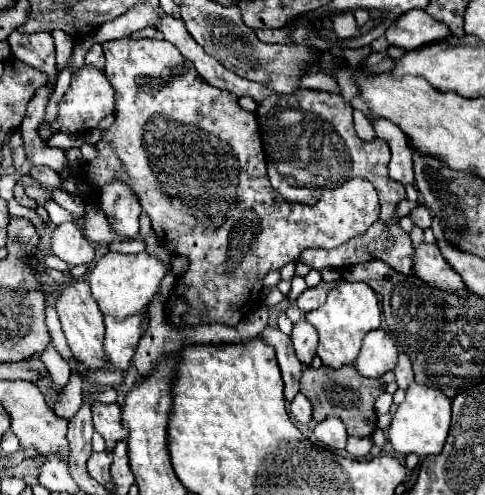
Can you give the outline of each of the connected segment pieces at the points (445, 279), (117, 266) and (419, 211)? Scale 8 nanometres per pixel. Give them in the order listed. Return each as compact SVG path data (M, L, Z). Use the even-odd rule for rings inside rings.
M420 242L414 246L414 274L426 284L432 284L446 292L464 292L462 278L458 272L454 272L454 268L450 268L450 264L446 264L436 244Z
M108 252L104 254L90 272L90 294L98 304L104 316L112 316L114 320L124 320L134 314L144 314L148 302L156 294L160 280L168 272L168 266L162 264L158 258L150 256L148 252L140 254L118 254Z
M424 204L416 206L416 208L410 212L410 218L412 218L412 222L414 222L416 226L420 226L420 228L428 228L430 222L432 222L430 212L428 212L428 208L426 208Z

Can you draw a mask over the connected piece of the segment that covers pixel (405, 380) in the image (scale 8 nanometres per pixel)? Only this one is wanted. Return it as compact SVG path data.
M400 354L398 356L398 362L393 370L394 376L396 376L396 384L398 388L406 390L410 386L410 382L414 382L414 372L410 359L406 354Z

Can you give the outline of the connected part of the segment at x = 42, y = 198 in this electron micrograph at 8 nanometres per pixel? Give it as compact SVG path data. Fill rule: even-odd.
M24 186L24 192L28 198L32 198L38 206L44 206L46 202L52 200L52 194L44 188L38 188L38 186Z

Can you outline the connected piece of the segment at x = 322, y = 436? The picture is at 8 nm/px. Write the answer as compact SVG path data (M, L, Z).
M330 418L330 420L324 420L324 422L316 424L314 436L316 436L322 444L326 444L326 446L330 446L330 448L336 448L336 450L344 450L346 438L348 438L346 426L344 426L342 420L338 420L338 418Z

